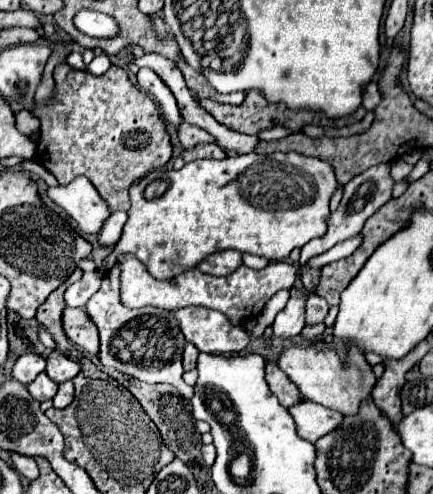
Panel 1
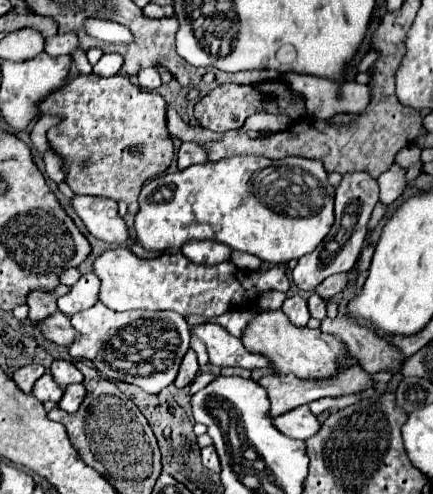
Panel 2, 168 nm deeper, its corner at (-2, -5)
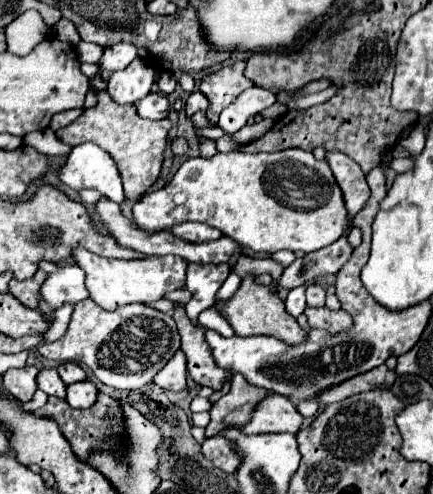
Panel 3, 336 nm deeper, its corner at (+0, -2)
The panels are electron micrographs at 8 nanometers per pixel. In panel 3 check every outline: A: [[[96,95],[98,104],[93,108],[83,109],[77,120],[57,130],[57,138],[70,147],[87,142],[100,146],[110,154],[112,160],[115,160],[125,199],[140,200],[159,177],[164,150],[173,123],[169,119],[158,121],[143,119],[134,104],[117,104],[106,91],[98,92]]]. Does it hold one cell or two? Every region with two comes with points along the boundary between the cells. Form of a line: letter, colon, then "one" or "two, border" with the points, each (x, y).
A: one

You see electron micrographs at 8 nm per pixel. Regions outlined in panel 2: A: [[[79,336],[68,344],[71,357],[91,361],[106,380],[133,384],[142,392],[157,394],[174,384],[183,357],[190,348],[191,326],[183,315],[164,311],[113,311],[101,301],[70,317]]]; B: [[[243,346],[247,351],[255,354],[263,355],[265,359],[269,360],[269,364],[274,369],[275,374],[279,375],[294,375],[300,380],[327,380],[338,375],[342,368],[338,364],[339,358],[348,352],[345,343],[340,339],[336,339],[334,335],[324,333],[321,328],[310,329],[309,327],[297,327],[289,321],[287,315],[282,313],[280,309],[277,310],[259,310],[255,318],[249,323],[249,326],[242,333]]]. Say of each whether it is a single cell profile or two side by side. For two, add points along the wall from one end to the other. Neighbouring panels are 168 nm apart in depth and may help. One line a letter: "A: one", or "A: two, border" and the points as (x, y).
A: one
B: one

